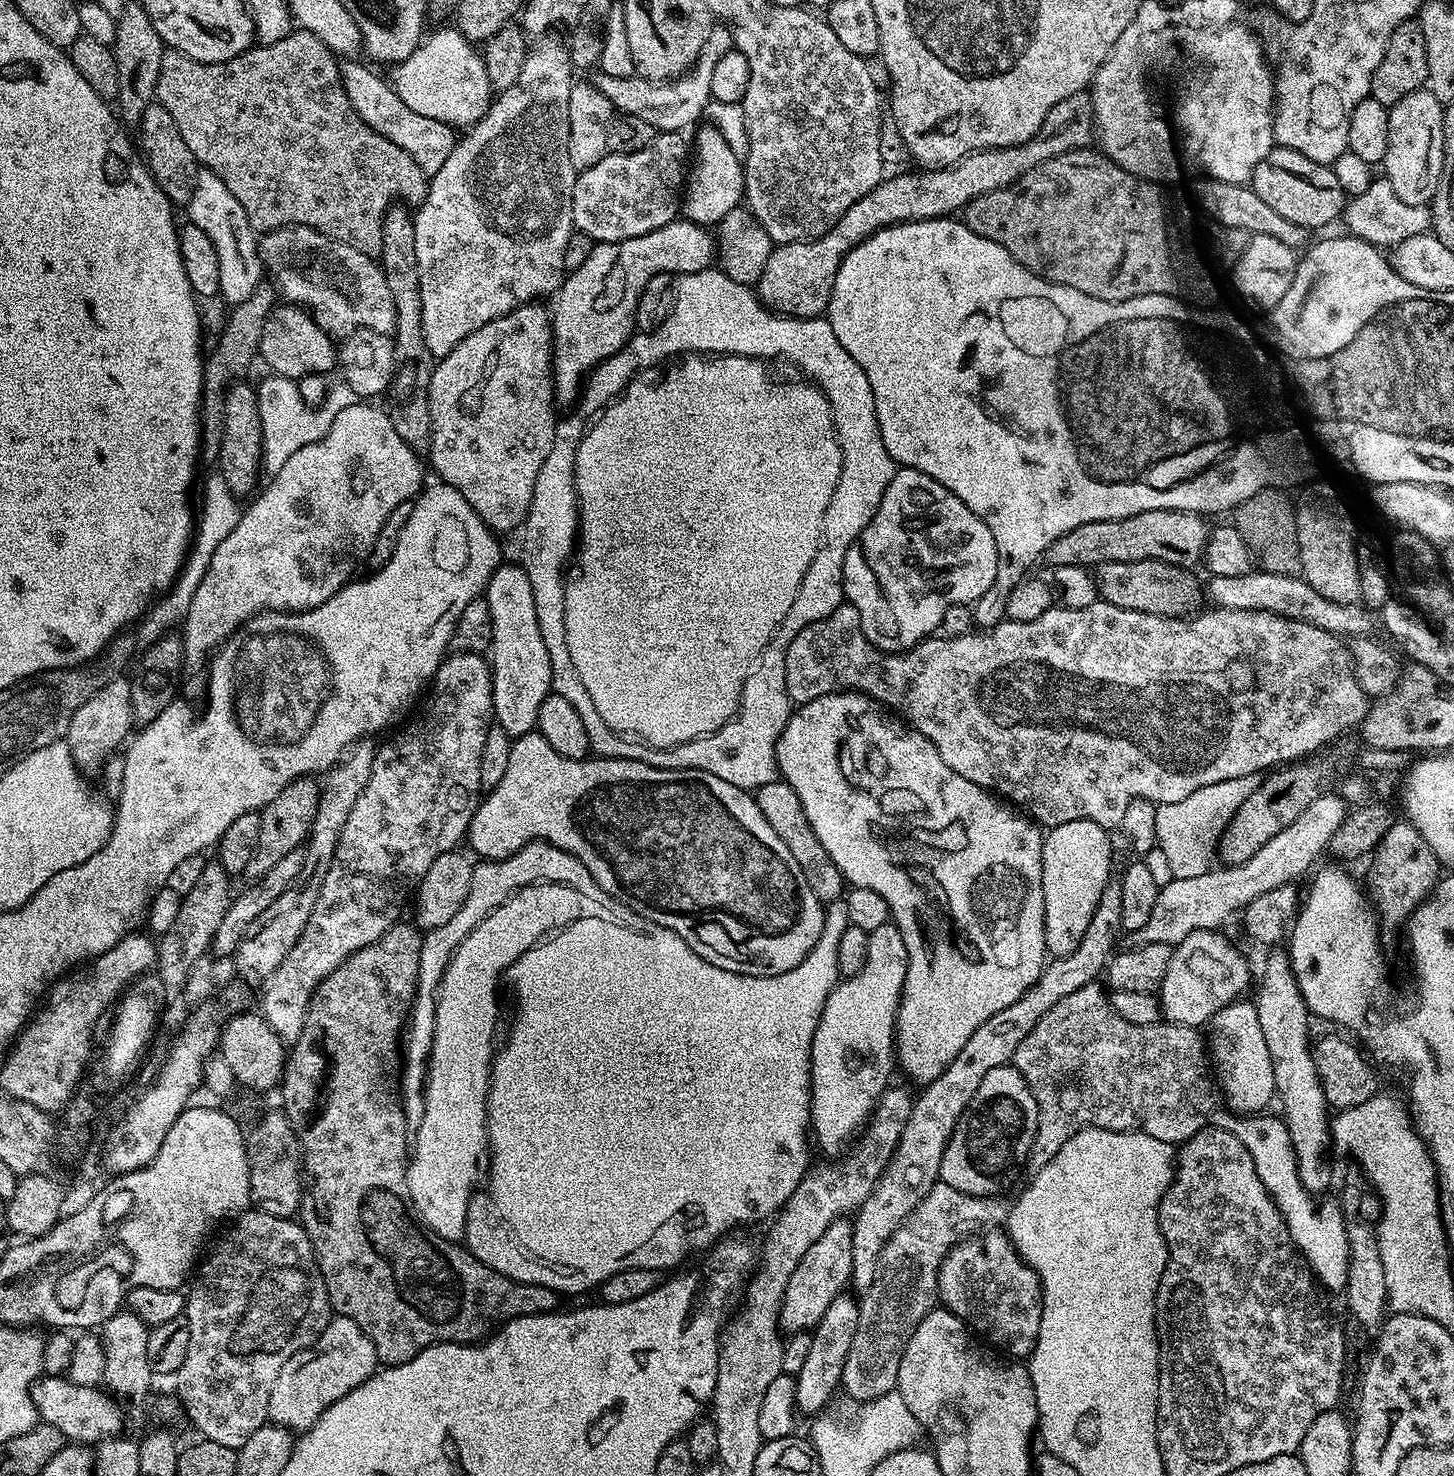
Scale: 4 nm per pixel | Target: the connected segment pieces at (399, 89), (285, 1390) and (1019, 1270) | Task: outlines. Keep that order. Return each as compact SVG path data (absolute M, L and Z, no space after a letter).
M455 26L431 32L421 39L410 58L391 69L390 83L398 98L402 98L414 114L426 114L426 118L467 130L487 114L494 99L490 78L486 78L484 57L477 45L466 40Z
M336 1316L311 1346L294 1354L290 1362L282 1366L282 1374L278 1374L274 1390L270 1390L268 1420L293 1433L303 1434L320 1421L320 1415L334 1406L334 1402L369 1380L377 1368L374 1342L362 1334L358 1322Z
M988 1230L955 1244L940 1264L936 1294L939 1303L964 1321L973 1333L981 1337L988 1336L989 1345L1008 1344L1007 1355L1012 1358L1027 1358L1032 1355L1040 1325L1040 1279L1036 1271L1016 1253L1007 1231Z

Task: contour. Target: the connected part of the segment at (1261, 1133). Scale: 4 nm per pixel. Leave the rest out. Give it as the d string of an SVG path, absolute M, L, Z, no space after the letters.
M1240 1114L1230 1124L1230 1130L1238 1142L1246 1148L1246 1154L1254 1164L1254 1170L1266 1186L1269 1196L1280 1217L1284 1220L1284 1227L1288 1230L1288 1238L1292 1241L1297 1253L1302 1257L1305 1265L1310 1269L1313 1277L1321 1285L1325 1284L1332 1292L1343 1293L1348 1287L1348 1271L1350 1269L1350 1236L1344 1233L1345 1219L1339 1211L1316 1213L1313 1193L1307 1192L1297 1176L1296 1155L1292 1150L1288 1127L1284 1125L1279 1115L1269 1114Z

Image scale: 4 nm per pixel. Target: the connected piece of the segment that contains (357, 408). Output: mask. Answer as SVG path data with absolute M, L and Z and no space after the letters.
M357 402L348 406L346 410L342 410L342 414L338 414L334 418L334 422L330 426L328 433L324 435L324 438L316 444L302 446L302 450L290 454L286 466L282 466L282 470L278 470L269 479L272 481L269 482L264 493L262 493L262 490L255 497L257 500L249 508L247 505L241 511L238 526L234 526L234 530L230 530L230 534L226 534L226 542L222 542L222 546L218 546L218 550L214 550L214 558L210 558L210 567L206 570L201 584L198 585L198 591L194 594L190 605L190 614L186 614L186 618L182 621L185 673L203 673L216 649L236 629L242 627L251 616L256 616L260 612L269 610L273 612L305 612L314 606L322 606L322 602L326 602L331 596L338 594L338 590L353 579L354 573L352 571L355 570L356 564L361 563L363 565L367 561L368 554L372 551L374 542L378 538L378 530L382 530L382 522L386 522L386 518L390 518L390 510L394 510L394 506L398 506L402 502L412 500L421 491L422 485L425 483L424 472L420 469L419 458L421 457L415 449L407 445L398 436L397 431L391 425L391 419L387 411L383 407L375 408L372 404L375 403Z

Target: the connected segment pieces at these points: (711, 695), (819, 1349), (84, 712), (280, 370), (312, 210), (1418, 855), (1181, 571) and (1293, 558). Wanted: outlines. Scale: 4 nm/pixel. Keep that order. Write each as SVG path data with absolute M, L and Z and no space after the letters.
M688 354L669 363L663 370L645 371L639 378L633 378L624 387L623 392L589 423L588 430L581 438L576 451L574 482L576 483L578 505L578 551L575 553L574 563L567 569L564 578L564 633L566 634L566 646L570 650L570 662L574 662L574 670L578 674L582 686L586 686L586 694L590 694L590 702L594 702L594 710L598 710L602 722L606 722L606 726L610 726L621 736L635 738L642 744L648 744L651 748L673 748L676 744L685 744L700 736L708 736L712 732L717 732L727 720L736 715L736 711L740 709L742 690L749 670L756 663L760 652L770 642L770 638L775 635L778 626L786 618L786 614L790 614L790 606L794 606L794 598L798 598L802 578L806 574L806 570L810 568L810 562L814 562L814 554L820 548L826 506L830 504L830 498L834 494L834 490L838 486L838 478L842 474L842 452L836 437L836 423L832 420L832 408L828 405L828 400L815 384L804 378L783 380L778 373L772 372L772 367L773 365L769 361L754 356Z
M841 1294L830 1302L826 1314L822 1314L822 1322L812 1329L810 1351L802 1370L794 1373L796 1382L796 1411L815 1417L825 1411L833 1402L832 1395L841 1387L842 1370L846 1366L846 1354L850 1354L850 1346L854 1343L854 1330L858 1330L859 1303L851 1300L848 1294Z
M117 678L106 682L106 686L102 686L102 690L98 690L98 694L94 694L94 698L90 698L87 702L82 702L82 706L78 706L74 719L70 722L66 743L72 751L72 757L79 772L88 778L99 777L104 764L119 749L116 747L120 743L123 745L129 739L133 728L130 679Z
M287 302L273 307L260 339L259 359L269 364L277 376L299 382L303 376L323 376L338 364L338 344L312 320L303 308Z
M293 30L278 42L253 46L241 56L236 56L224 64L203 64L194 58L184 56L181 52L165 51L158 73L155 99L177 123L178 130L181 131L182 138L185 139L186 146L194 154L197 163L218 174L222 182L226 183L226 190L230 190L230 194L234 194L234 198L242 202L242 210L246 210L246 218L250 218L250 226L257 234L301 224L307 228L316 228L331 240L337 240L346 246L354 246L354 250L376 258L382 250L383 220L389 208L397 202L419 206L428 193L429 177L424 175L418 162L414 162L414 158L410 158L410 154L406 154L402 146L394 146L390 138L382 138L382 134L370 130L370 126L366 126L366 122L358 118L354 106L350 106L350 98L346 98L337 57L317 36L309 32Z
M1395 822L1383 834L1371 853L1372 869L1368 884L1372 887L1370 900L1379 919L1388 924L1407 921L1416 905L1429 895L1438 879L1438 861L1422 834L1411 822Z
M1161 560L1106 562L1095 565L1094 587L1106 604L1159 616L1187 616L1201 607L1200 596L1202 600L1202 584L1188 572L1187 567Z
M1275 487L1266 488L1263 492L1254 494L1237 504L1234 509L1234 523L1238 534L1248 544L1253 561L1263 571L1294 576L1300 570L1296 513L1294 504L1291 504L1280 492L1283 491L1277 490Z

